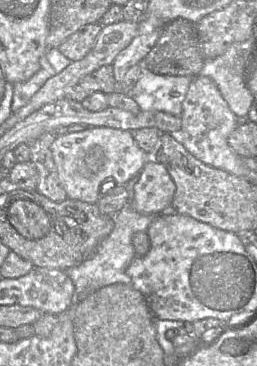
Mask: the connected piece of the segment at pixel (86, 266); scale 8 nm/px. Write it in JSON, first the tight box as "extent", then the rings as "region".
{"extent":[65,204,157,300],"region":[[[129,204],[114,215],[112,232],[99,244],[95,253],[81,264],[68,268],[65,273],[71,278],[76,291],[76,300],[99,288],[116,284],[131,284],[127,268],[137,257],[132,244],[132,237],[136,232],[146,232],[157,215],[144,215],[136,212]]]}

